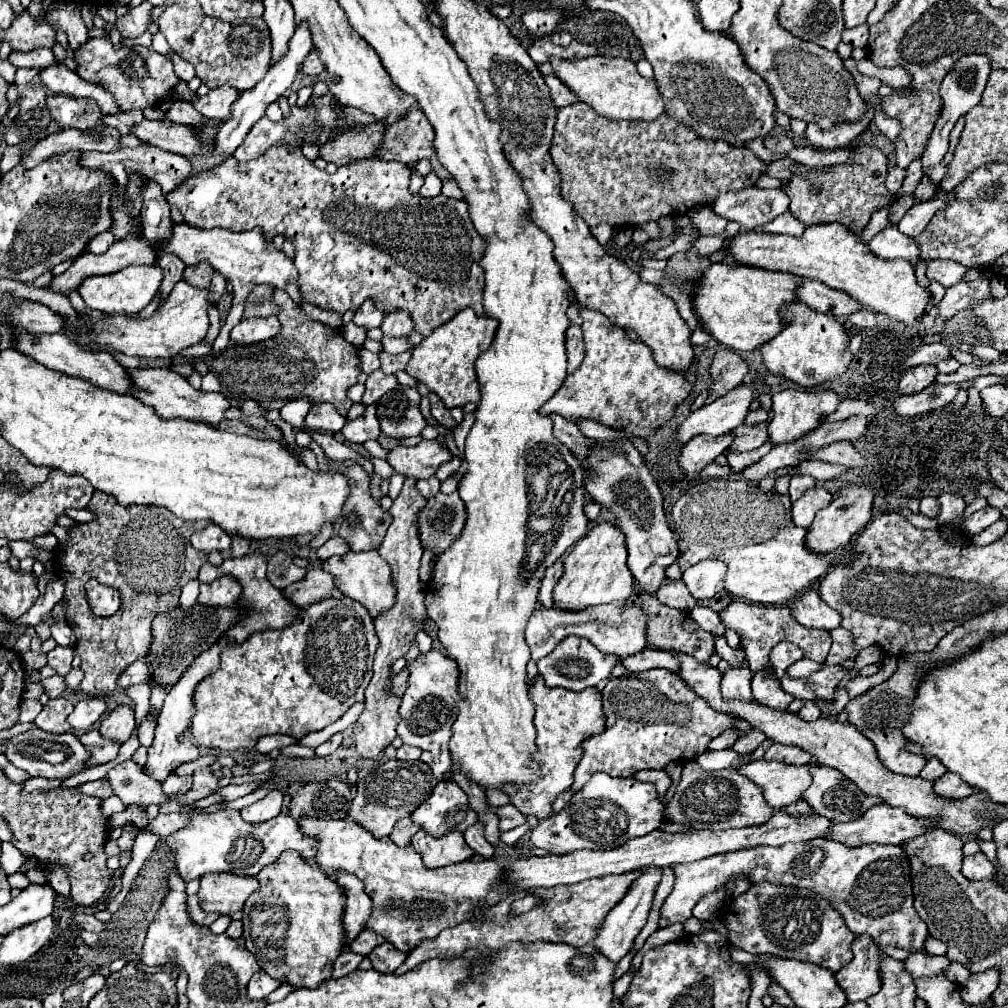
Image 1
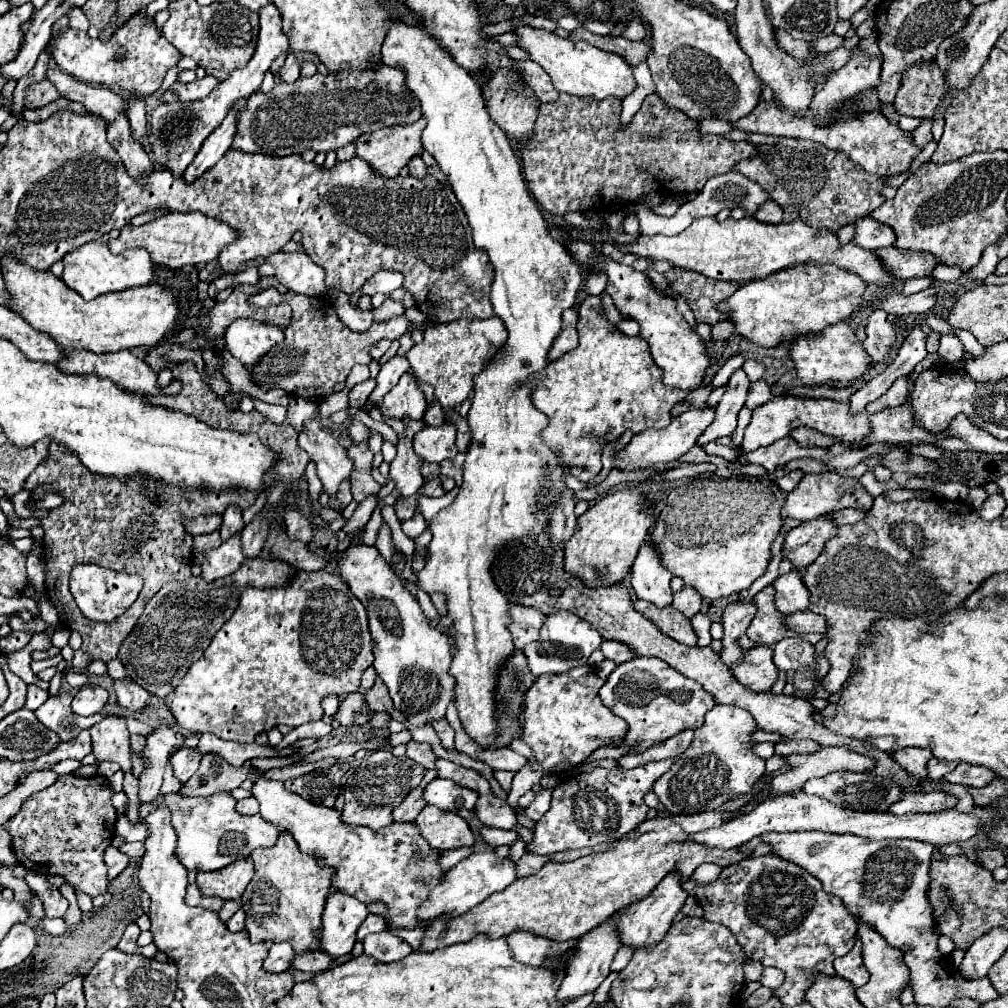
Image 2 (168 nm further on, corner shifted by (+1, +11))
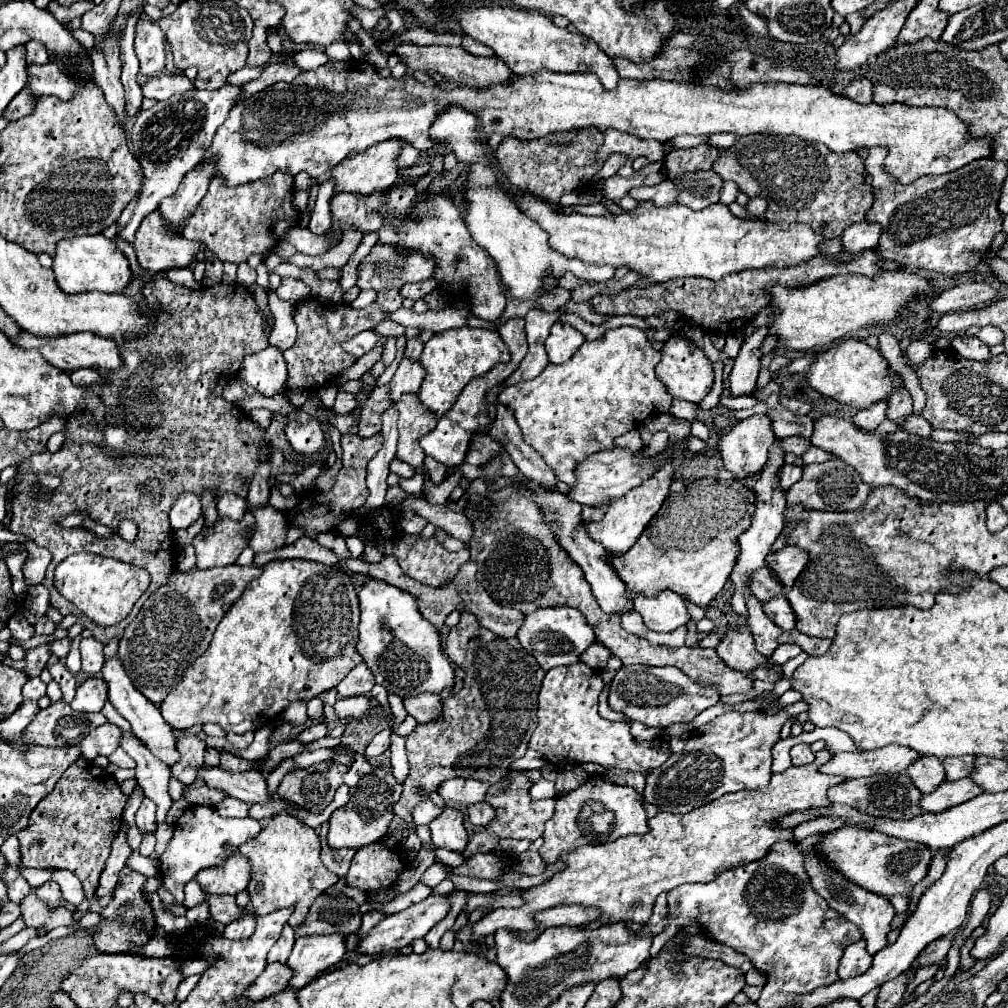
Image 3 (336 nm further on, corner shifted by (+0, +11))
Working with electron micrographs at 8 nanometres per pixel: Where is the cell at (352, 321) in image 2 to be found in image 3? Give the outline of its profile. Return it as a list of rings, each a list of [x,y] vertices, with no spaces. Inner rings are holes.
[[[290,227],[282,239],[292,243],[304,255],[320,255],[332,247],[328,237],[318,237],[308,229],[300,229],[300,227]]]

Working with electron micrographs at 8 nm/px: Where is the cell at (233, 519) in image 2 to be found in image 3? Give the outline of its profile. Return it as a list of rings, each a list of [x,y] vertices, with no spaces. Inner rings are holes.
[[[224,493],[218,499],[216,509],[218,509],[218,515],[240,521],[244,517],[244,511],[246,511],[246,499],[242,499],[242,497],[234,495],[234,493]]]

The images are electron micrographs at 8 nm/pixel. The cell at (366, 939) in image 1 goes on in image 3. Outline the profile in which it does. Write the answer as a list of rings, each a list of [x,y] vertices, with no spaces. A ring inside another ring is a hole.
[[[370,911],[370,913],[364,913],[364,915],[362,915],[362,927],[360,927],[360,933],[358,933],[358,935],[362,935],[364,931],[368,933],[378,921],[382,921],[382,917],[384,917],[382,911]]]

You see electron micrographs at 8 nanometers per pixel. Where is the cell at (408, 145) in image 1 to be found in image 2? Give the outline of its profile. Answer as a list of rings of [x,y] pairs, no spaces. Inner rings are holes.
[[[421,117],[409,125],[391,125],[375,133],[363,133],[357,143],[357,155],[369,161],[369,165],[383,177],[399,175],[401,167],[421,153],[421,131],[427,121]]]

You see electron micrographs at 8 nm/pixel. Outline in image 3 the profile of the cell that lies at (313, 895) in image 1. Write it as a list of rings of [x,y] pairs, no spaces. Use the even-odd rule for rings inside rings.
[[[280,813],[268,819],[260,835],[246,841],[238,851],[252,865],[248,893],[256,913],[270,913],[294,905],[294,913],[288,921],[288,925],[292,927],[302,925],[308,915],[308,907],[314,903],[314,899],[338,881],[338,877],[328,871],[320,859],[320,839],[314,829],[300,823],[290,813]]]

